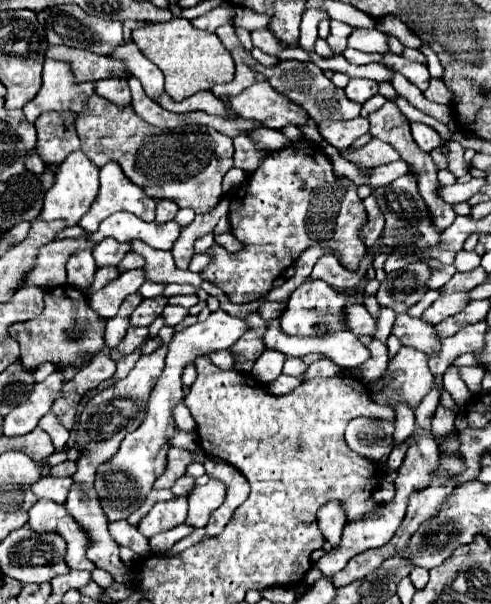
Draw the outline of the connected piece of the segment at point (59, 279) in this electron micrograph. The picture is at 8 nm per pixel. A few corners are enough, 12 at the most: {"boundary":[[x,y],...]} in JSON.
{"boundary":[[86,239],[50,241],[40,247],[22,285],[58,287],[66,283],[66,261]]}

